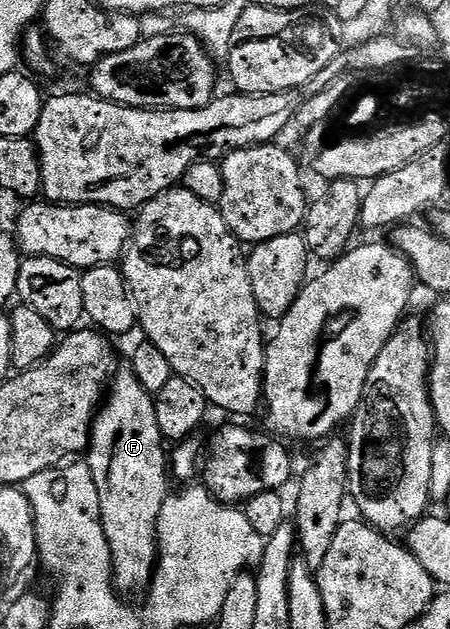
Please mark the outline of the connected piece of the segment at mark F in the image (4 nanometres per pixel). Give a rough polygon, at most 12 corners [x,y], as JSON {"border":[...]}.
{"border":[[111,376],[86,462],[120,593],[151,584],[170,459],[153,392]]}

